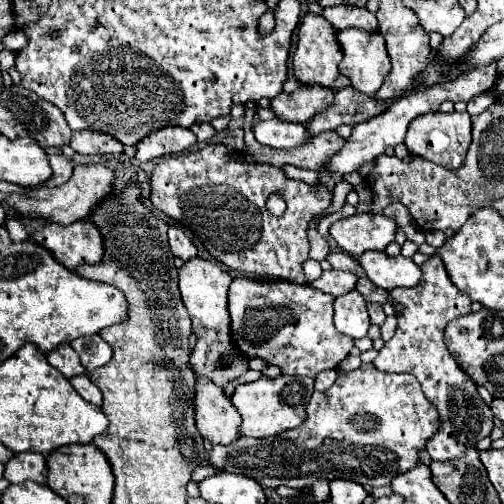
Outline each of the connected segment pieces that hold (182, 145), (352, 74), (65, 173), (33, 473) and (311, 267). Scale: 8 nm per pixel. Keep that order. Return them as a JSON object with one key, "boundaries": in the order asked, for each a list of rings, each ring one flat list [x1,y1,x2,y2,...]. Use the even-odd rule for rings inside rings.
{"boundaries":[[[182,126,160,128,148,136,144,136,136,144,136,158,140,162,148,162,152,158,160,158,166,154,178,154,196,144,196,136]],[[346,28,346,30,340,30,336,34,336,40,342,48,342,62,340,62,340,72,344,76,350,78,352,86,364,94,376,94,378,88,382,86,386,74,390,72,390,58,386,56,386,46,384,46,384,40,380,34,376,32,366,32,366,30,360,30,360,28]],[[50,154,48,162,52,168,52,178,46,182,46,186,64,184,72,176,72,160,70,158,64,158,62,154]],[[18,452,4,466,4,478,10,480,10,484,22,484,24,480,46,482,46,460,38,452]],[[308,259,304,262,303,271,309,283,319,278,323,272,320,263,313,259]]]}

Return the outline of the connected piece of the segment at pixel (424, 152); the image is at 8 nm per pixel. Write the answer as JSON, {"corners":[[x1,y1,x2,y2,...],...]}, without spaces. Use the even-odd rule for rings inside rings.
{"corners":[[430,112,430,114,422,114,416,120,410,122,410,128,406,132,404,144,408,146,408,152,412,156,420,156,426,158,434,164,440,164,448,170,456,170,464,164,464,156,468,152,470,146,470,116,452,112,452,114,444,114,444,112]]}

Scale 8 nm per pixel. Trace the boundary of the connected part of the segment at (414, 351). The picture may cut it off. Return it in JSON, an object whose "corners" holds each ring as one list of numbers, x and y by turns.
{"corners":[[430,256,420,268,422,280,414,288,386,290,388,298,396,302,402,310,396,310,396,334,384,344,372,364,380,372,408,372,420,382,422,392,434,404,440,416,440,428,426,442,426,450,432,460,444,462,462,456,468,448,474,448,478,440,486,438,494,428,494,414,478,394,474,380,464,374,462,368,458,368,442,336,450,320,470,312,470,298,452,284,440,256]]}

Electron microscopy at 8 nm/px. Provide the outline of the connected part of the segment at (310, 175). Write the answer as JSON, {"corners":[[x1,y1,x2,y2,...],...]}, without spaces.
{"corners":[[284,168,284,172,286,172,286,176,290,176,290,178,294,178,294,180,302,180,302,182,306,182,306,184,310,184,310,186,316,186,316,184,318,184,318,174,312,172,312,170]]}

